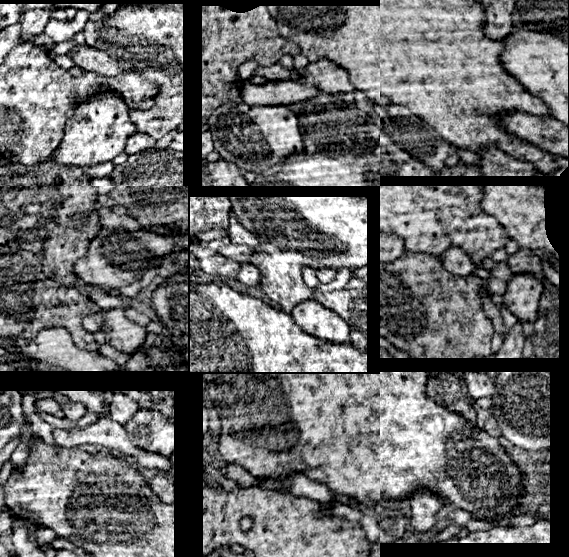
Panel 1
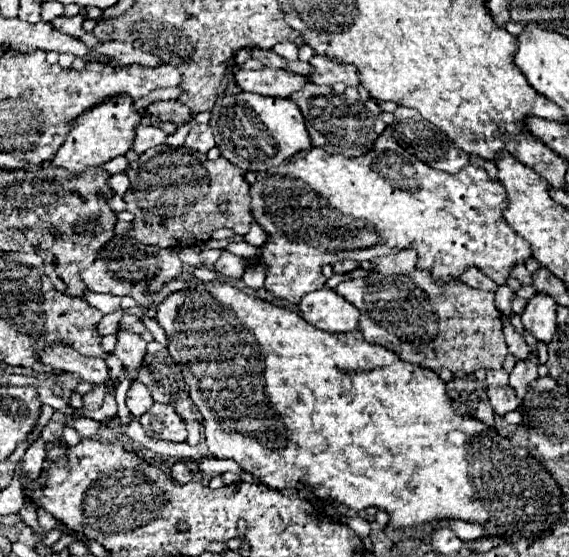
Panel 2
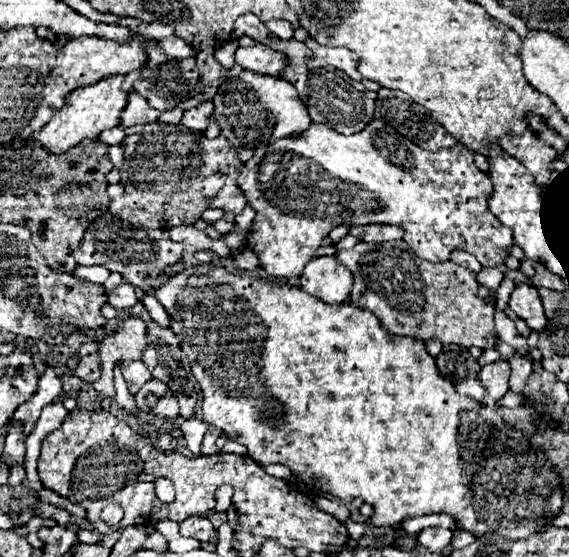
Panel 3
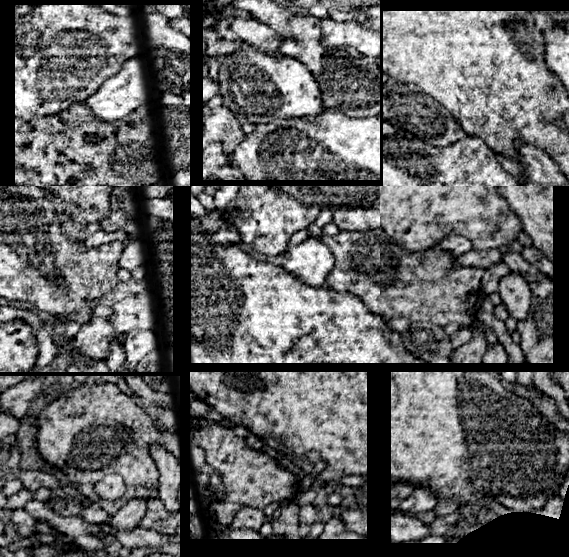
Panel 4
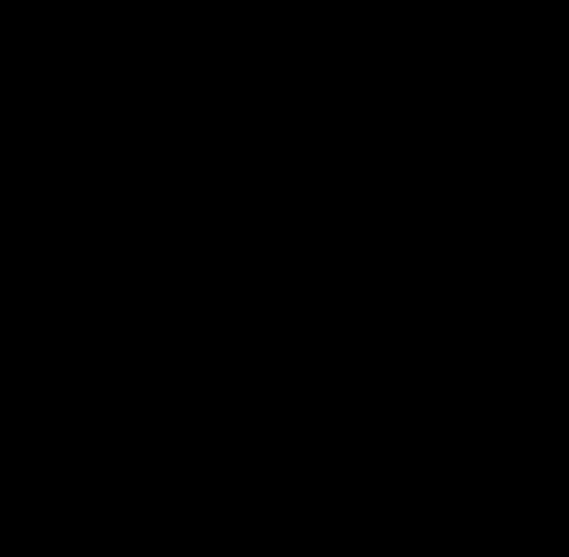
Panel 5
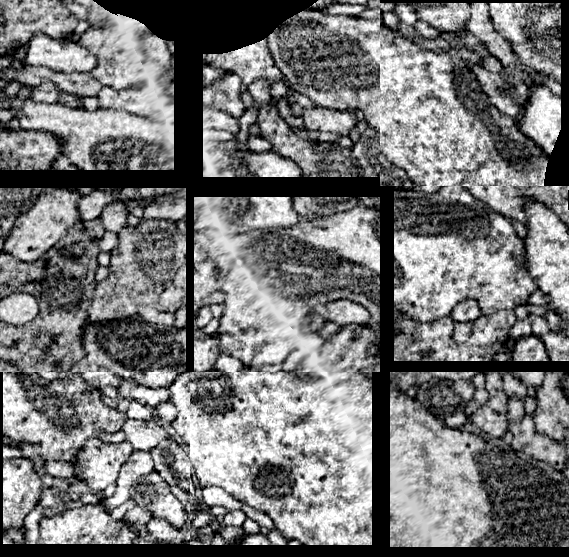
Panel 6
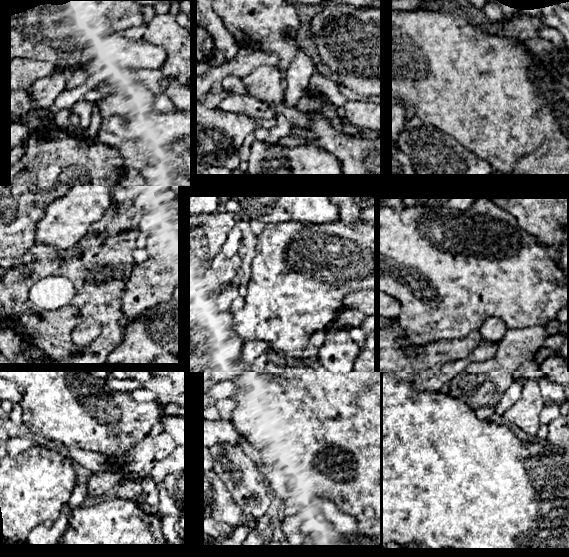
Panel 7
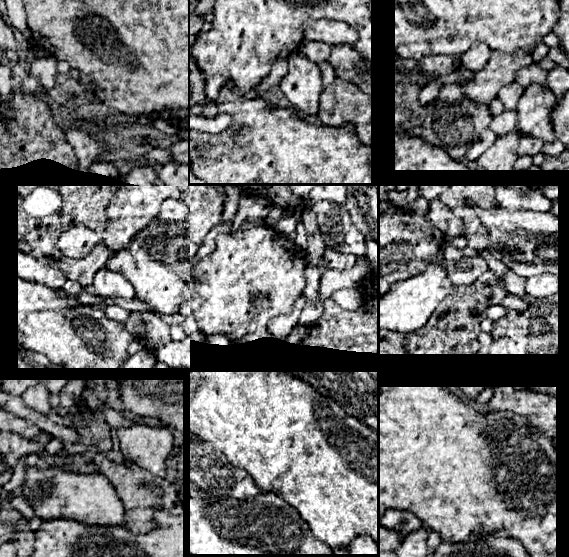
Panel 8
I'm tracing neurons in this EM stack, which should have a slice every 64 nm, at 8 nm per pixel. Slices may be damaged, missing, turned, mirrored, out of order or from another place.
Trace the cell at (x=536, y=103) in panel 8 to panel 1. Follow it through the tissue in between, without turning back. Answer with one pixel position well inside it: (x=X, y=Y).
(x=524, y=292)

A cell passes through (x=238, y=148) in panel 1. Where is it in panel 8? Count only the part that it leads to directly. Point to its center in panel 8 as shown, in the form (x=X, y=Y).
(x=55, y=493)

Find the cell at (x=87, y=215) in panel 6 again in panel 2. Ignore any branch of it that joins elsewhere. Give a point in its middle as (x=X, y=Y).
(x=146, y=137)

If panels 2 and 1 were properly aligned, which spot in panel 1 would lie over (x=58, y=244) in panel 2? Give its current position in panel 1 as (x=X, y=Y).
(x=54, y=240)

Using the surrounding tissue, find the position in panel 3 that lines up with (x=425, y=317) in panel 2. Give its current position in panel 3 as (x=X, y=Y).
(x=416, y=287)

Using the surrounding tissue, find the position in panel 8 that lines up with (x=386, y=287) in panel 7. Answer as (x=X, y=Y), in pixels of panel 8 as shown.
(x=348, y=15)

